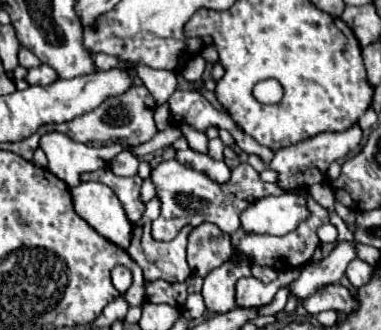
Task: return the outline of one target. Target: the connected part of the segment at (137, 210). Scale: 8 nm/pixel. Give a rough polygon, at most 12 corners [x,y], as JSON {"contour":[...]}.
{"contour":[[110,168],[82,174],[110,186],[128,220],[138,222],[146,204],[140,200],[142,178],[116,176]]}

